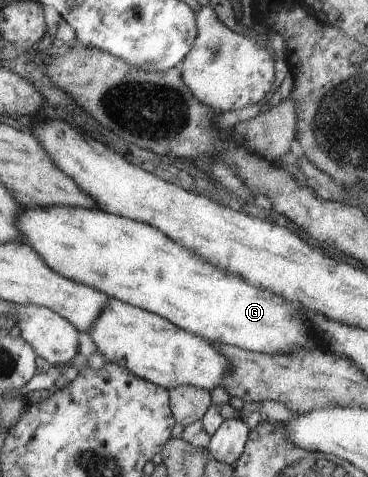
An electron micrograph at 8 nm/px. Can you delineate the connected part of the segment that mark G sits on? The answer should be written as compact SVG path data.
M55 205L22 208L17 229L23 239L20 243L34 247L57 275L161 316L191 335L269 355L297 353L305 347L331 351L303 315L302 303L285 301L271 291L249 285L239 275L229 275L146 223L99 208Z

